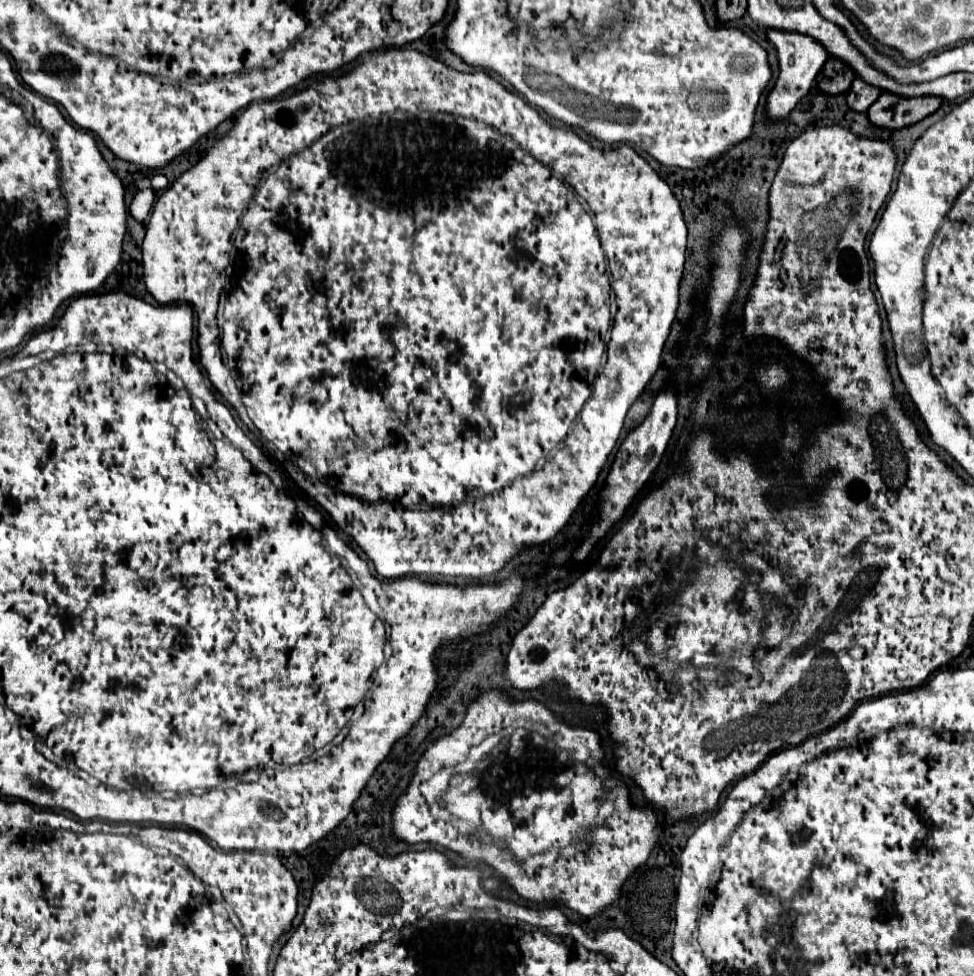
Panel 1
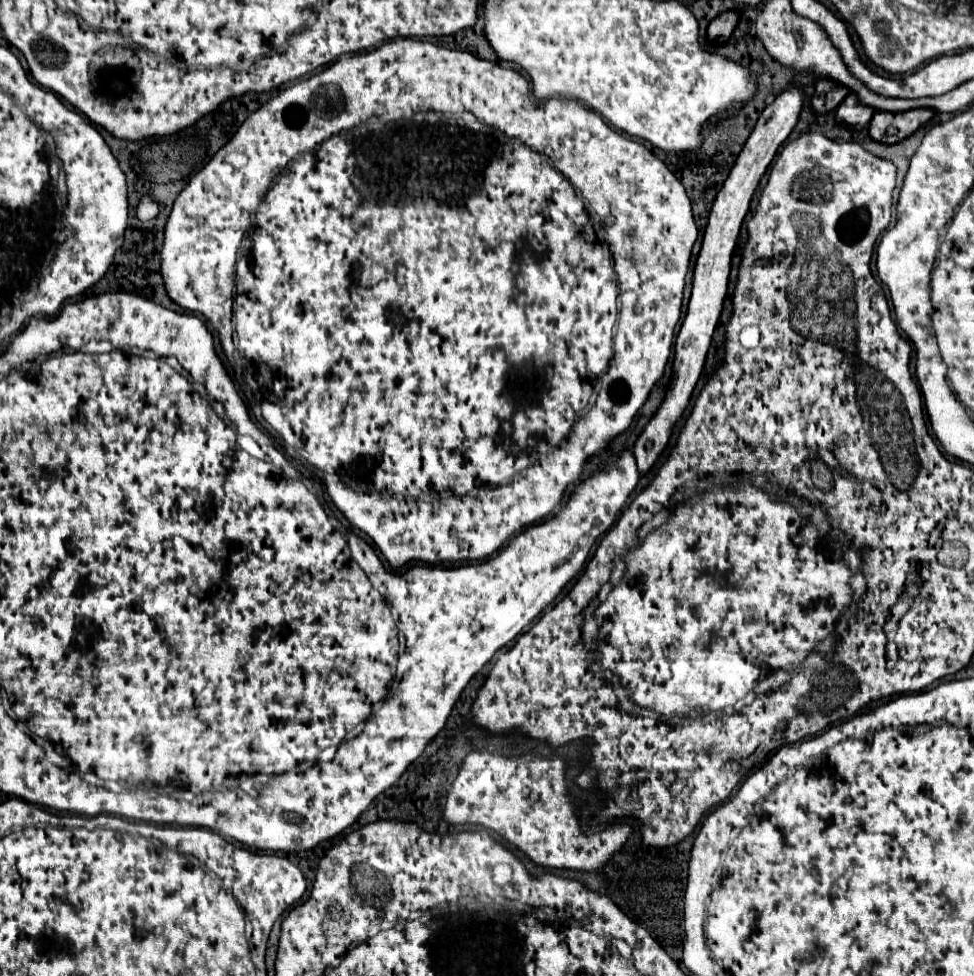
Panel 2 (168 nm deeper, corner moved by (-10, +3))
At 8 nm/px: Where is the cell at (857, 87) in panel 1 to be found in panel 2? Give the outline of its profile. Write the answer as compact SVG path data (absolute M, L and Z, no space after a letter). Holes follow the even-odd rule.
M849 93L835 111L835 121L839 123L845 121L849 127L857 131L861 131L871 121L871 117L873 117L873 109L861 105L853 93Z

